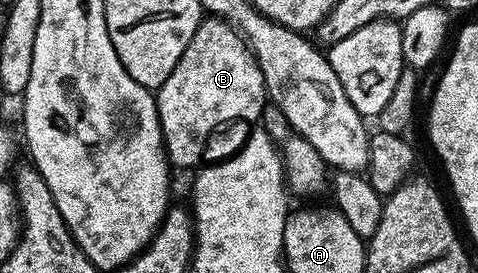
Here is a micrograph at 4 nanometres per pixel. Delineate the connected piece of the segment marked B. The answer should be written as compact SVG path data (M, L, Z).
M204 16L193 39L189 39L189 47L185 47L181 59L177 59L177 67L169 71L169 79L165 79L165 83L155 93L155 106L163 132L163 149L167 153L168 162L176 170L194 170L204 160L202 157L207 149L207 140L218 125L227 125L230 121L258 122L262 118L263 108L268 103L261 67L255 62L254 53L247 48L246 40L223 18Z

